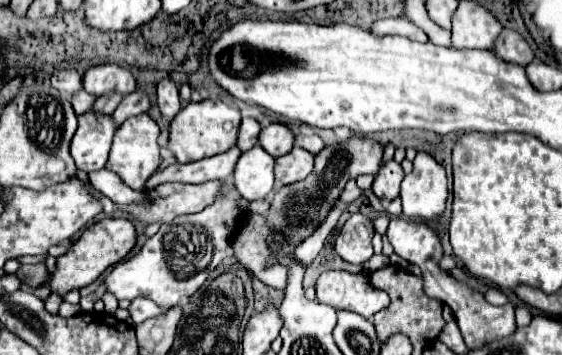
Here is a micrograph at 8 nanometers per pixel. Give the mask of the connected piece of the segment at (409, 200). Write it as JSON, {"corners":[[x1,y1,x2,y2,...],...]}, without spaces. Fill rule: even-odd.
{"corners":[[417,152,413,172,401,182,403,216,409,220,431,220,441,216,447,202,445,168,427,152]]}

